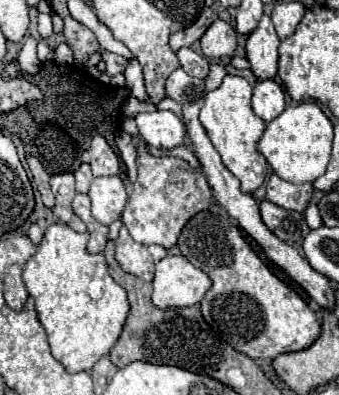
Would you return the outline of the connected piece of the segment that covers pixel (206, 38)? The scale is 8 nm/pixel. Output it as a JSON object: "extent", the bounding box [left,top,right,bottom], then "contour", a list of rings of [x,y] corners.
{"extent":[201,19,237,59],"contour":[[[215,19],[201,37],[201,51],[209,59],[231,57],[235,53],[235,47],[237,47],[237,33],[223,19]]]}

